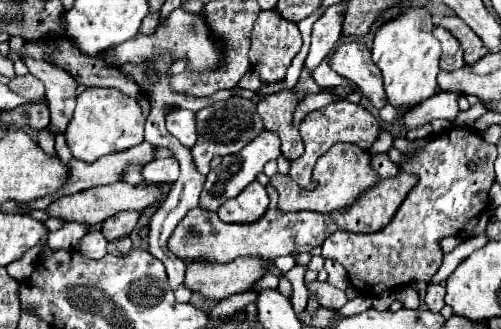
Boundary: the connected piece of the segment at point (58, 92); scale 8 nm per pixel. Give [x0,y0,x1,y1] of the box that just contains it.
[23,61,77,135]

